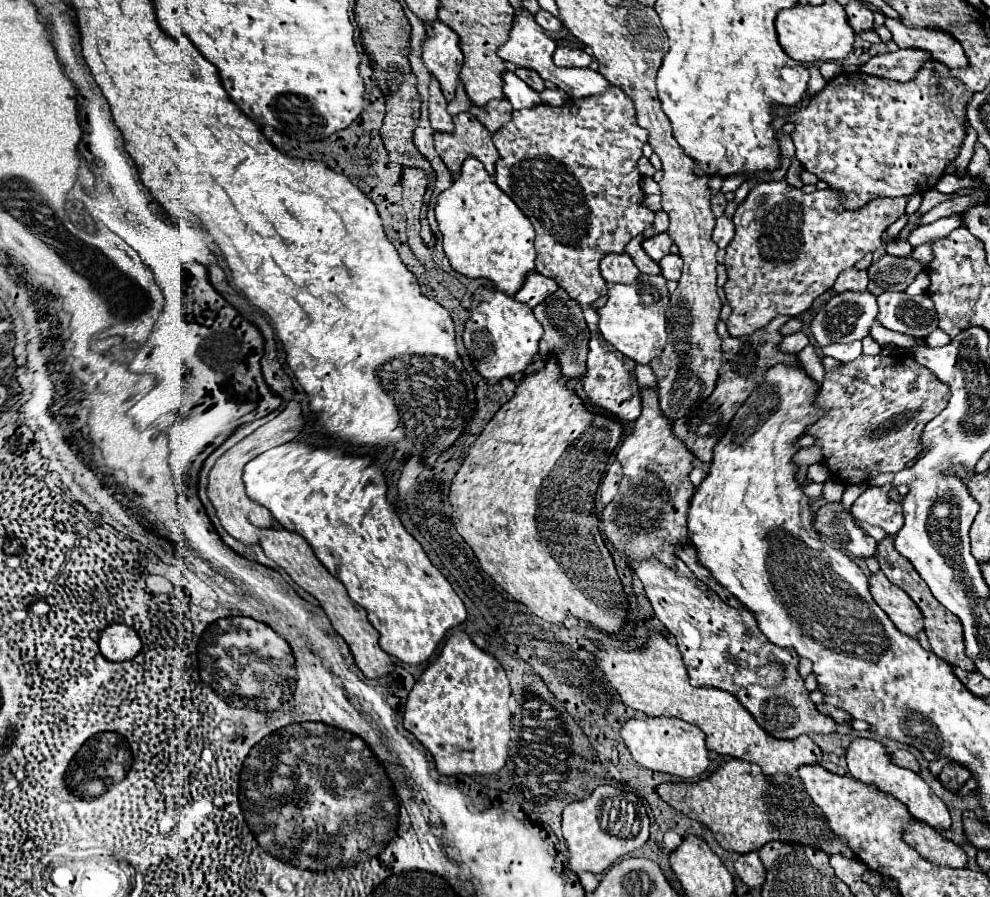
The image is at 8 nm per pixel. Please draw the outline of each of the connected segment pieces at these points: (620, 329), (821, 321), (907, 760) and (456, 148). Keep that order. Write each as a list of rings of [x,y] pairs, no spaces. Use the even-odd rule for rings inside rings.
[[[641,274],[635,286],[611,286],[607,296],[607,304],[599,308],[599,330],[603,338],[637,364],[649,364],[653,358],[661,356],[667,344],[665,310],[669,308],[669,290],[665,286],[665,278]]]
[[[843,292],[835,294],[811,320],[811,332],[819,346],[829,346],[833,342],[853,342],[863,340],[869,334],[869,328],[877,316],[875,296],[869,292]]]
[[[897,750],[893,752],[893,762],[901,768],[907,768],[907,770],[913,770],[913,772],[921,772],[921,766],[915,758],[915,754],[911,754],[909,750]]]
[[[461,112],[453,116],[455,130],[451,134],[447,132],[435,132],[435,150],[439,152],[441,160],[447,164],[447,168],[457,178],[461,170],[461,162],[473,154],[483,162],[483,166],[489,170],[489,174],[495,174],[495,162],[497,162],[497,150],[493,144],[491,132],[477,122],[473,112]]]

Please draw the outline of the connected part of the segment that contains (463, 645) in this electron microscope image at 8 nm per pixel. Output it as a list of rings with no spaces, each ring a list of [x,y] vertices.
[[[455,632],[447,638],[441,654],[413,686],[405,704],[405,730],[409,730],[435,758],[437,772],[443,776],[453,774],[497,774],[509,758],[509,678],[503,666],[487,652],[477,648],[465,632]]]

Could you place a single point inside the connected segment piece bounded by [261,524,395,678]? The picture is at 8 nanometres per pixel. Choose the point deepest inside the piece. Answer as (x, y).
(290, 551)

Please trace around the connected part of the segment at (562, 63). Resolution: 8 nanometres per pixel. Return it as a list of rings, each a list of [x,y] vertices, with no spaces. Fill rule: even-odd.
[[[559,46],[553,54],[553,62],[559,68],[571,68],[571,66],[579,66],[579,68],[587,68],[591,64],[591,56],[585,50],[577,50],[577,48],[567,48],[567,46]]]

